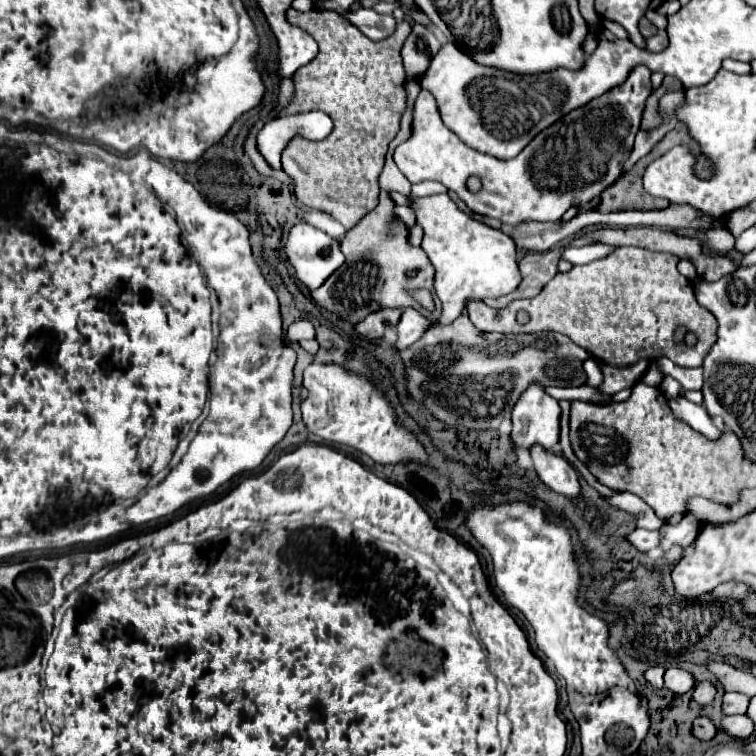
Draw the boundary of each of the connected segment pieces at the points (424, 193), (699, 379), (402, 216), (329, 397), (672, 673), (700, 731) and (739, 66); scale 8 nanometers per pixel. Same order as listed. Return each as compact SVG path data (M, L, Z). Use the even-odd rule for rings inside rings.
M423 181L411 187L411 193L415 197L429 197L429 195L437 195L437 193L447 193L447 187L435 181Z
M661 357L659 359L659 365L661 365L661 371L665 373L667 370L669 373L665 375L671 375L673 379L676 379L682 386L682 394L688 390L701 390L703 386L703 371L701 367L689 368L675 365L673 361L669 361L667 357Z
M396 206L394 209L394 215L397 216L408 228L411 228L415 224L415 214L413 210L408 206Z
M311 363L303 373L303 385L309 389L307 401L301 403L303 421L317 437L331 443L349 445L377 463L425 459L421 443L407 429L397 425L395 413L385 395L363 377L349 373L341 365Z
M667 669L665 671L665 689L669 689L675 695L683 695L691 691L695 685L693 677L683 669Z
M697 717L697 719L693 721L693 737L701 739L701 741L709 741L709 739L713 739L715 731L717 731L715 725L713 725L707 717Z
M725 59L723 61L723 69L725 71L731 71L731 73L751 73L751 67L747 65L747 63L739 63L739 61L735 61L735 59Z

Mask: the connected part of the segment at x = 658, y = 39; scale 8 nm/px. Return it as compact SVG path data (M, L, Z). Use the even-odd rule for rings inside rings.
M657 31L653 37L645 39L645 49L651 53L659 53L667 47L667 33L665 31Z

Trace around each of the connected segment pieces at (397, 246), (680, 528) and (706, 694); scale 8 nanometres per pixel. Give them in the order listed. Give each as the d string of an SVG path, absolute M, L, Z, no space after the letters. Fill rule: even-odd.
M381 191L379 205L369 211L369 215L365 215L351 231L347 231L345 239L341 241L341 251L345 253L347 261L311 293L315 305L343 317L343 321L351 325L357 325L369 313L379 311L381 307L401 307L403 311L413 307L430 317L430 313L421 309L407 291L425 287L430 290L435 307L441 307L433 286L435 269L421 247L411 247L407 243L407 233L407 227L393 217L393 201L385 191Z
M683 515L683 519L677 525L663 525L659 529L659 533L661 533L659 547L661 547L661 551L669 553L673 547L687 549L697 535L697 527L699 527L699 521L693 515Z
M703 681L703 683L695 685L695 689L693 689L693 701L697 701L699 705L709 705L713 701L713 697L715 697L715 687L711 683Z

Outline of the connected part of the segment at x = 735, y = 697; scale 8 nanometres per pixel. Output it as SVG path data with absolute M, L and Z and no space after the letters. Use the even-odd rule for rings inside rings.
M725 693L723 697L723 715L741 715L747 711L749 705L749 697L741 695L741 693Z

